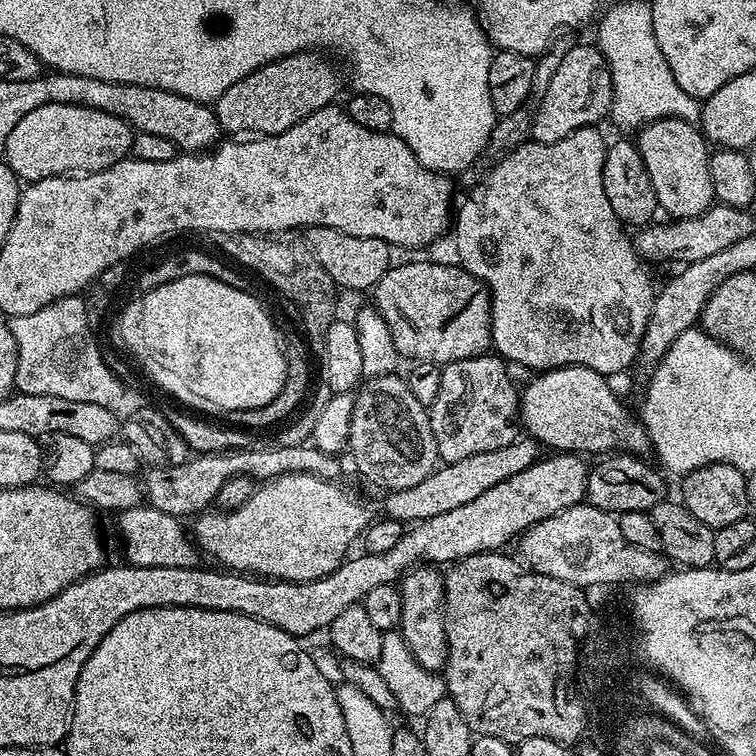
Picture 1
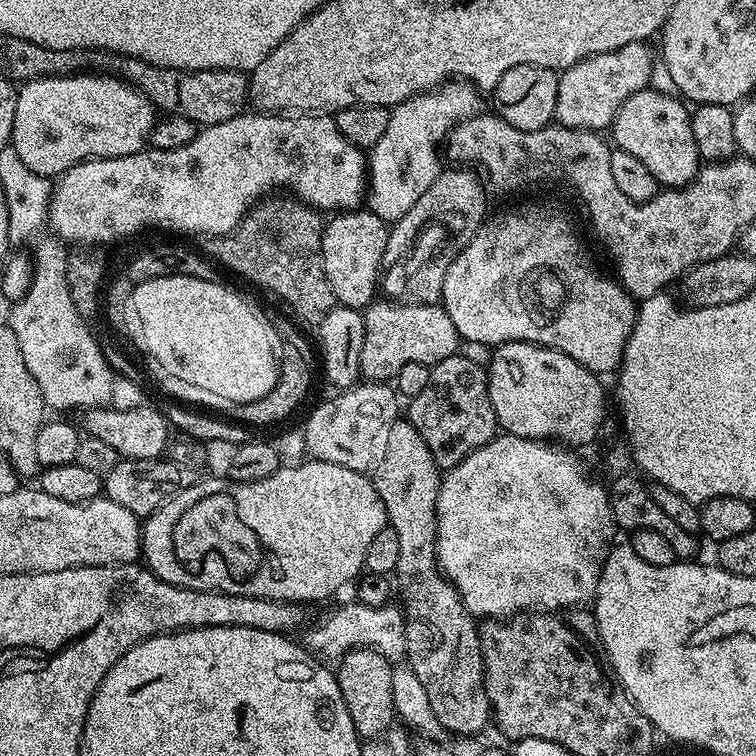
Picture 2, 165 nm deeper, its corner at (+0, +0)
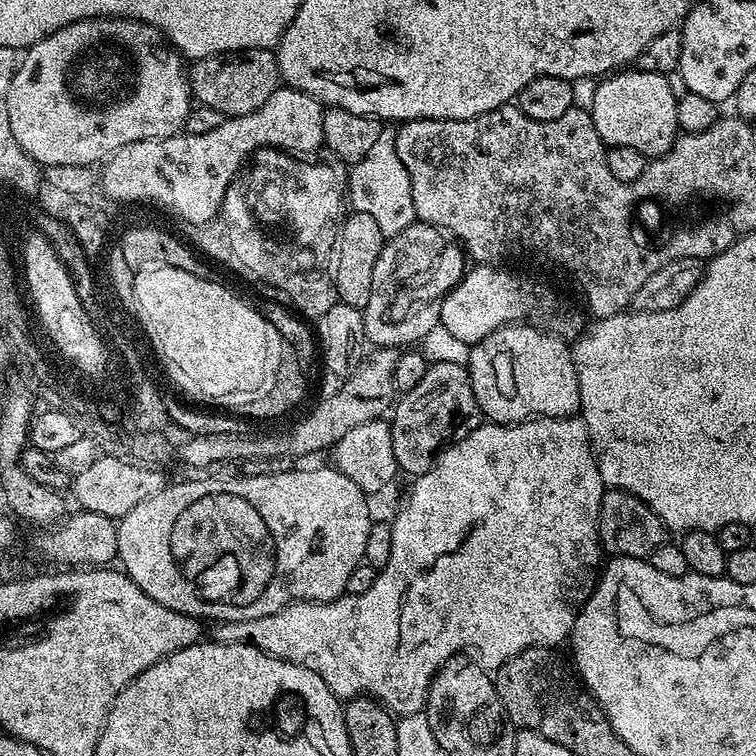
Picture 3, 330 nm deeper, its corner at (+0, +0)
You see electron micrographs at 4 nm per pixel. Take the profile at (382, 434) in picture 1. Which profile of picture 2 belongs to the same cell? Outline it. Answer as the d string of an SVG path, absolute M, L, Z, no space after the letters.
M398 422L390 430L390 434L386 438L386 446L382 455L379 457L378 463L374 468L374 475L371 477L372 485L378 490L378 494L382 498L382 502L386 506L386 514L388 515L388 527L393 528L398 533L399 553L398 566L396 567L394 576L398 581L398 596L404 599L402 608L407 615L404 617L404 656L409 668L414 670L414 674L418 674L418 678L422 682L423 688L426 690L426 698L430 698L430 710L434 710L434 718L438 718L441 729L446 733L457 732L460 736L472 736L475 732L483 730L492 720L492 707L488 701L486 694L486 686L484 685L484 655L480 649L480 629L474 617L468 613L466 606L462 602L462 598L458 594L458 590L452 585L444 573L441 572L439 564L436 562L436 507L438 506L438 494L440 493L440 482L442 479L442 470L434 462L434 458L430 454L430 450L426 446L426 442L418 434L418 430L411 422Z

